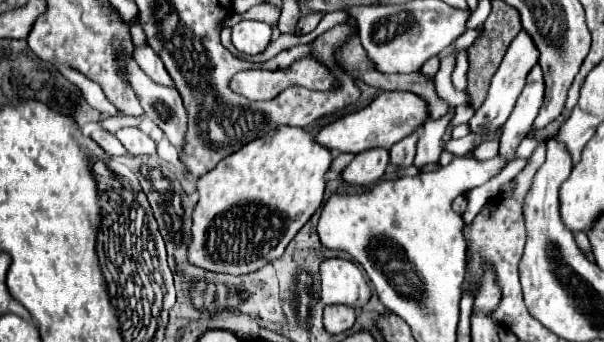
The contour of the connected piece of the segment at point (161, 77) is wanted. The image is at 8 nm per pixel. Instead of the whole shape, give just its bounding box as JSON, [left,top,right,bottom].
[133,45,175,89]

